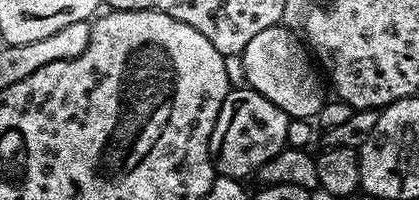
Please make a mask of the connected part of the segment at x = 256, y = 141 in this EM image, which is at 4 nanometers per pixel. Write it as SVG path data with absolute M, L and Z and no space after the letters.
M250 87L232 88L225 95L225 103L221 103L221 111L217 115L215 130L211 136L213 160L216 174L225 177L247 179L247 176L258 174L259 169L273 155L288 148L287 123L288 116L257 90Z

